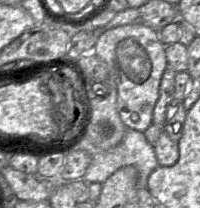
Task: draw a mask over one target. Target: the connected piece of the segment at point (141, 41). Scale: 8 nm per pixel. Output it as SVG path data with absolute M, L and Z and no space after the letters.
M141 21L109 29L96 41L94 53L112 71L117 84L117 111L127 128L144 132L153 123L161 78L168 67L165 47L159 31Z

